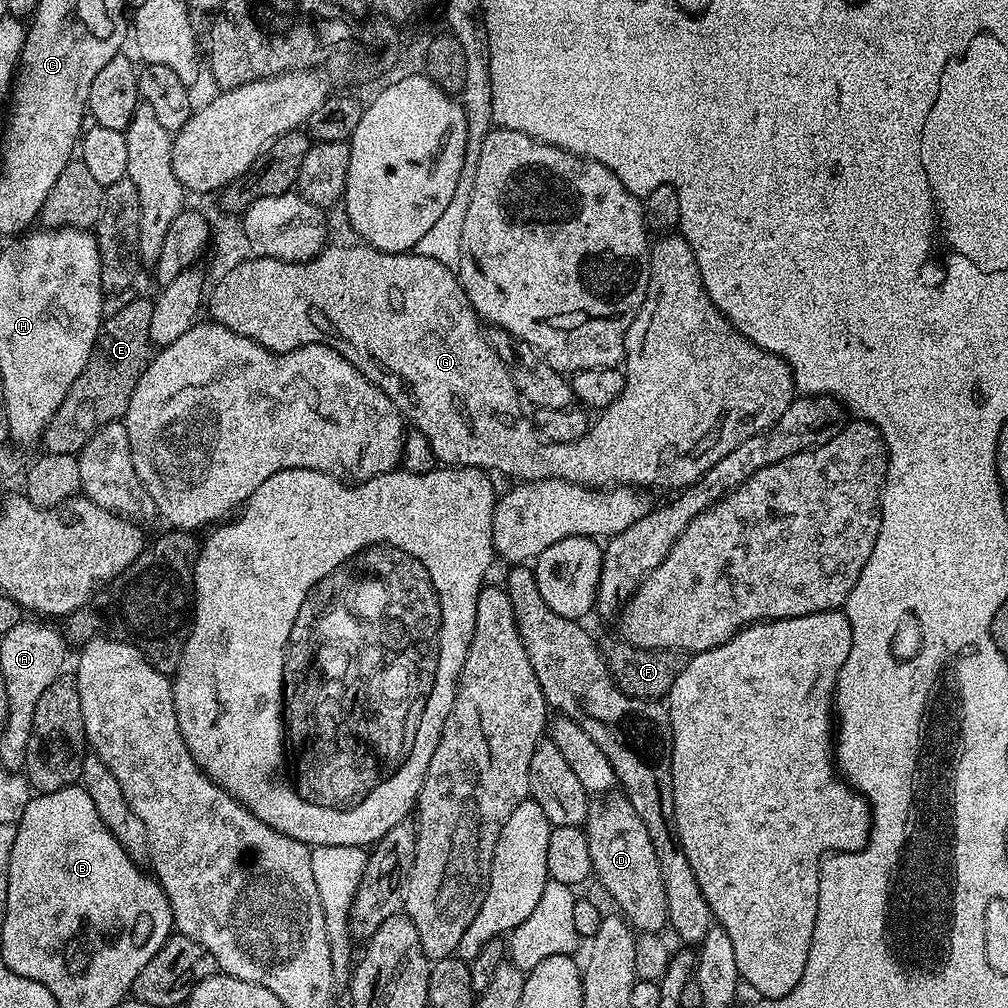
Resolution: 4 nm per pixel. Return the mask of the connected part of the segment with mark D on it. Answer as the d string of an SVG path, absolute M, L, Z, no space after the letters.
M613 790L607 794L600 794L589 803L588 817L584 819L582 829L586 838L589 840L590 862L595 879L600 879L600 884L606 891L612 895L612 900L617 904L619 911L625 920L632 925L633 929L640 934L660 934L668 928L668 911L666 910L666 886L662 882L662 870L658 866L658 854L654 854L654 842L650 842L650 834L646 834L646 826L642 826L642 818L638 818L638 814L634 810L634 806L630 806L627 796L619 791Z

